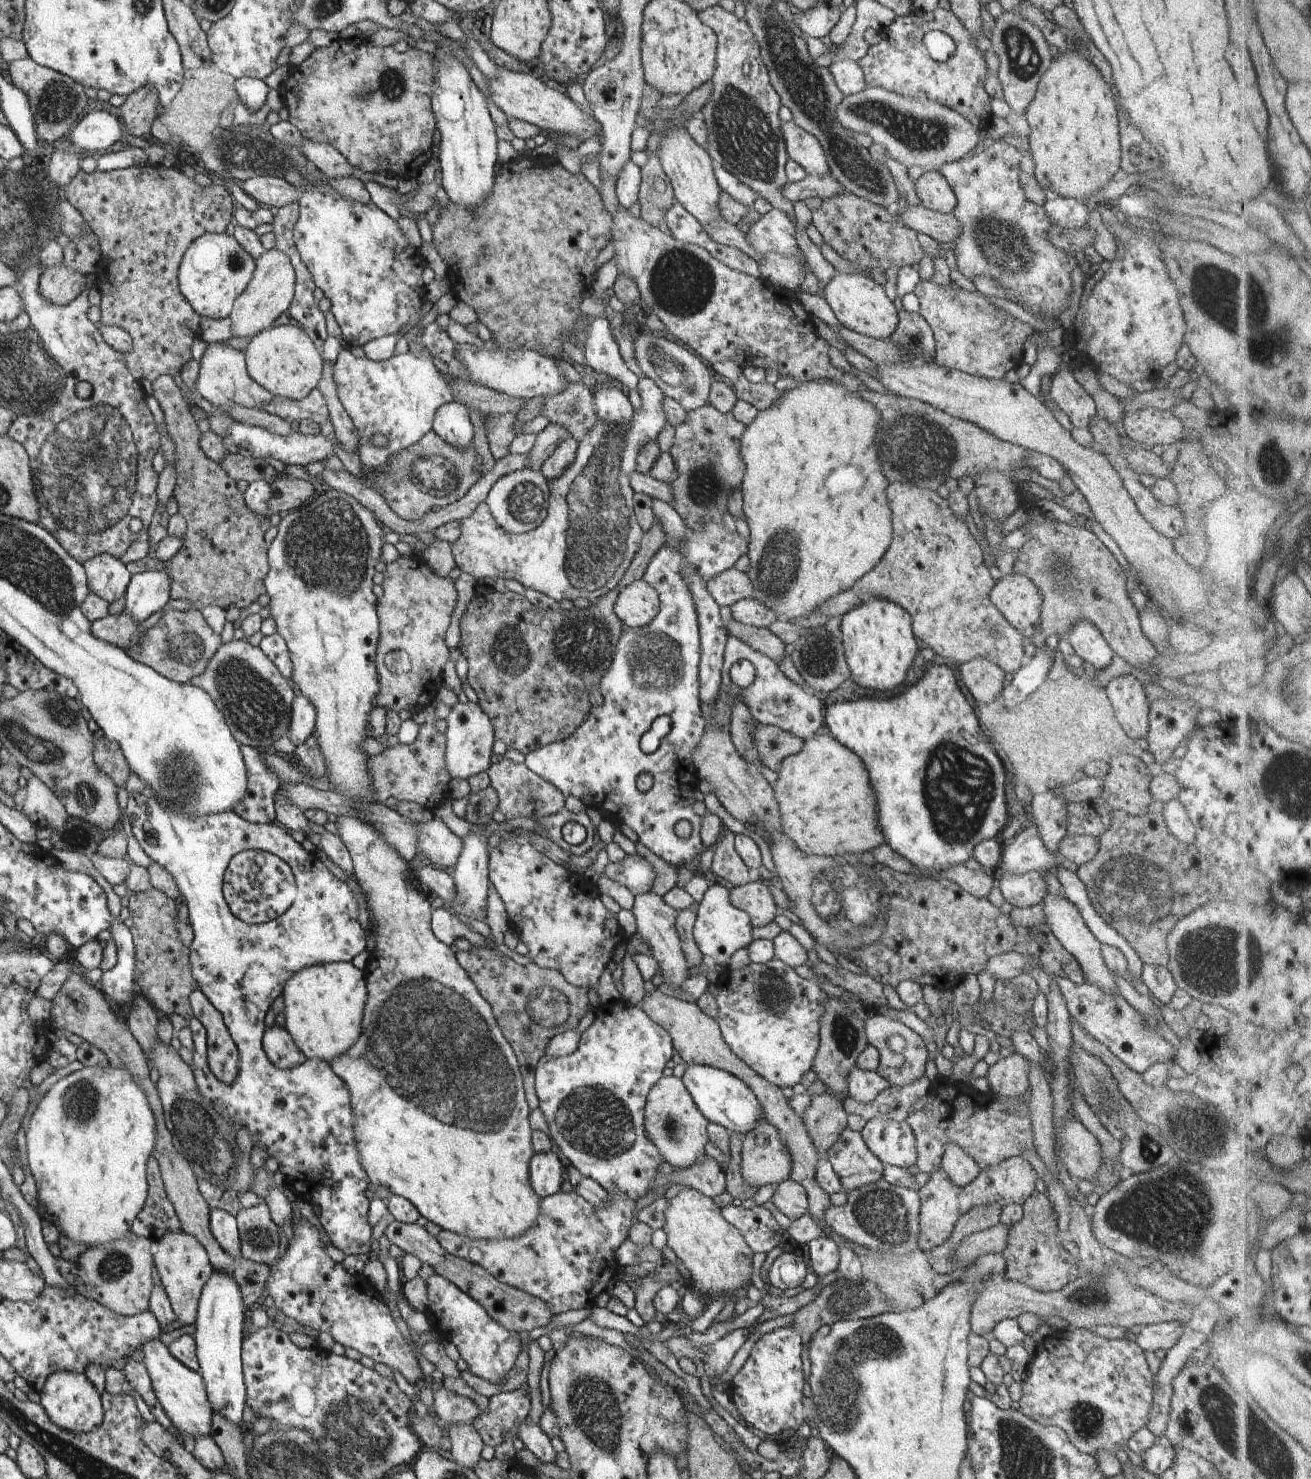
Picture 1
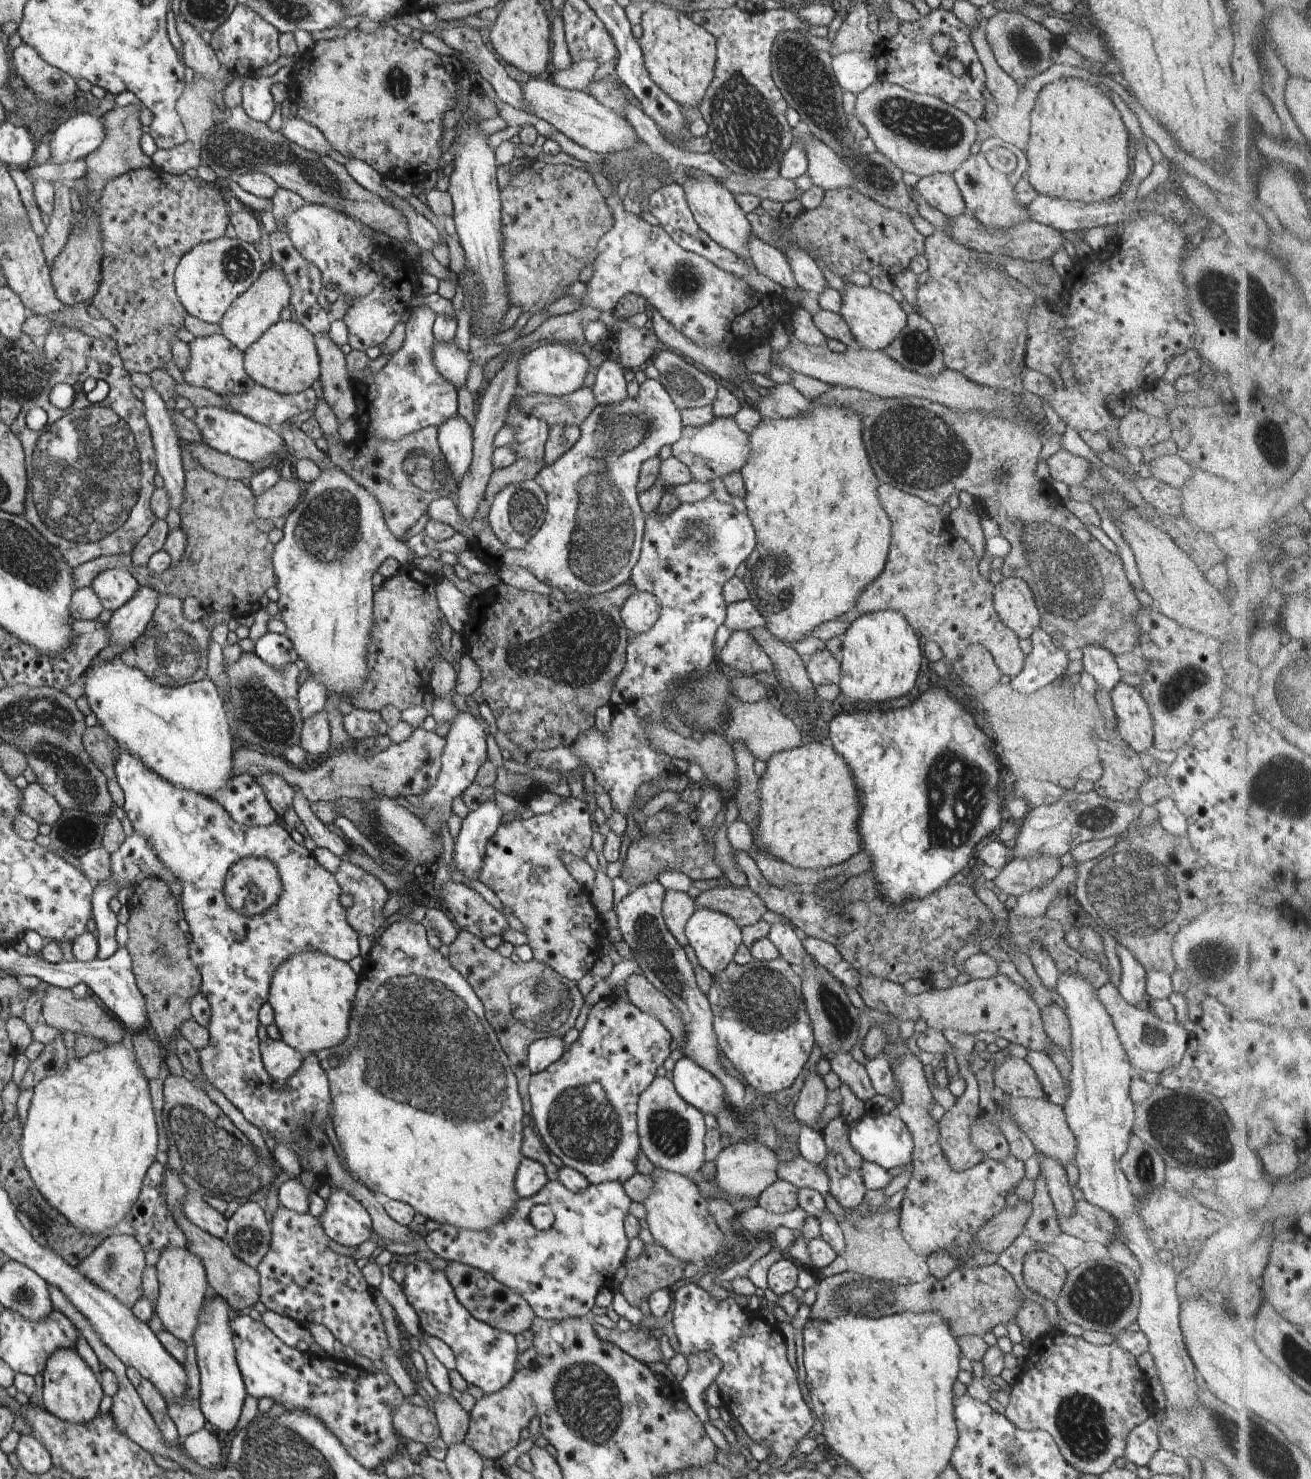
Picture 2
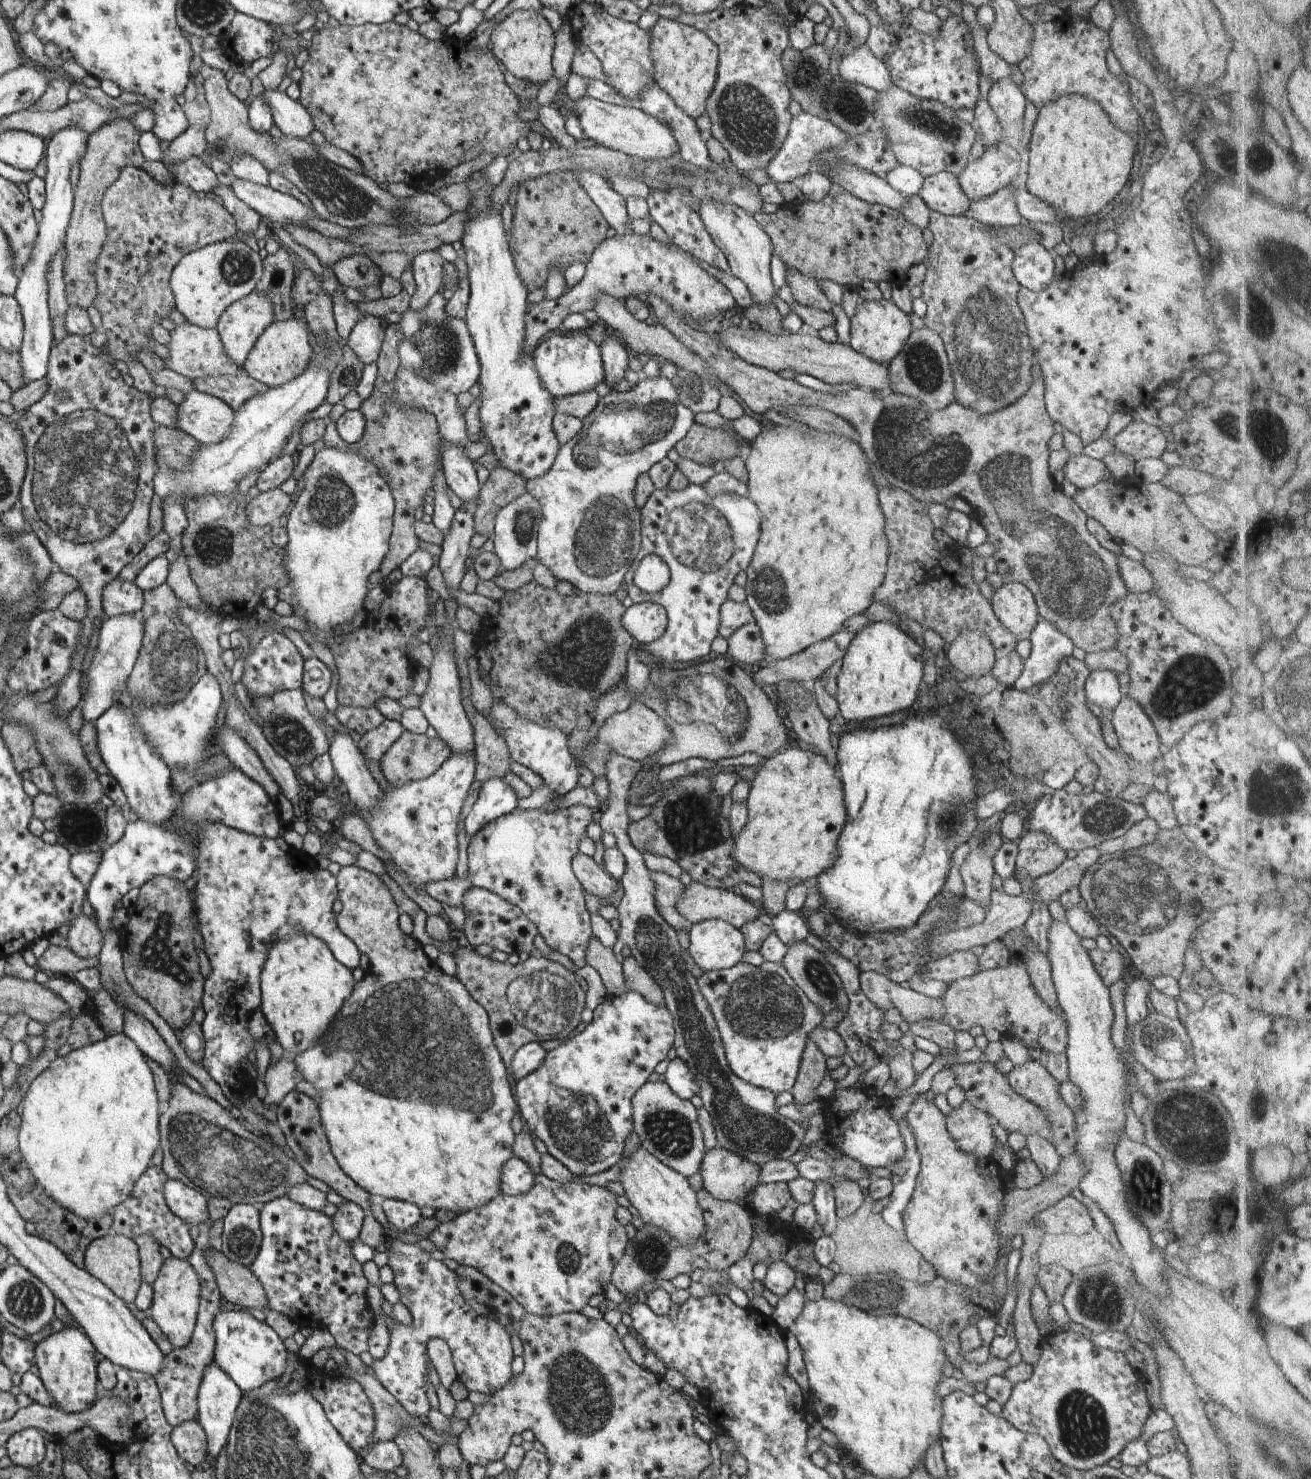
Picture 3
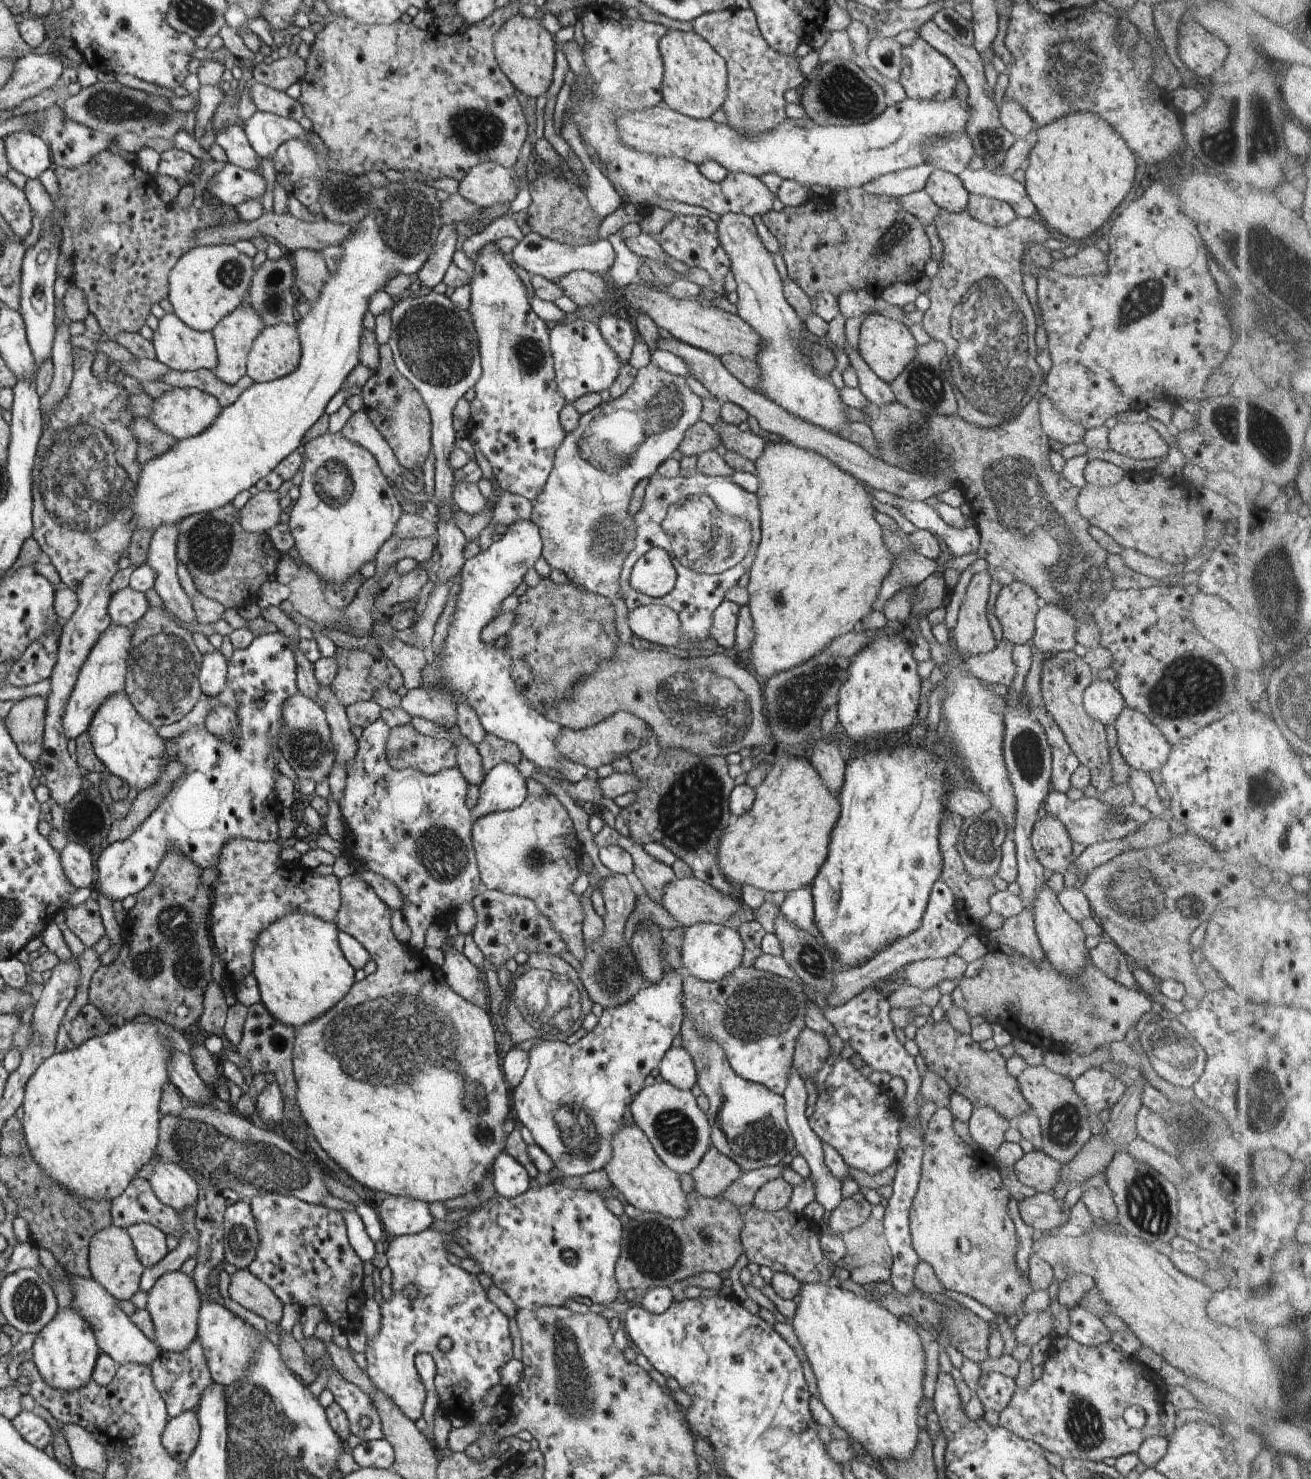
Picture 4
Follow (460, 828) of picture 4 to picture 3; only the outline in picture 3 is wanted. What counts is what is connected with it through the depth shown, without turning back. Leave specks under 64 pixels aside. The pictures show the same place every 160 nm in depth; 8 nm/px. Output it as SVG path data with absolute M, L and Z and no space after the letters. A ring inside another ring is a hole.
M385 719L378 728L368 730L358 742L359 750L364 758L380 762L388 748L400 738L404 728L399 721ZM453 752L439 770L429 778L410 780L402 786L391 786L390 791L382 790L382 798L372 810L353 807L353 813L362 818L378 847L389 854L395 866L404 872L416 891L426 890L431 881L450 880L456 877L459 862L459 844L457 826L463 813L464 802L468 797L470 786L475 782L475 754L456 754Z

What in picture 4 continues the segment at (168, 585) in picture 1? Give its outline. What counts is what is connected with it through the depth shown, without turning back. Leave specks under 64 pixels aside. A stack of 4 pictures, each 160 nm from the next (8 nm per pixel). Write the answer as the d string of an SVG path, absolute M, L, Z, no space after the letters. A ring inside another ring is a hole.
M112 623L111 627L99 638L98 644L91 651L87 663L79 674L75 689L67 703L63 728L68 740L76 740L83 733L87 733L100 706L103 706L103 703L114 694L125 692L126 681L130 674L131 643L129 628L115 623Z

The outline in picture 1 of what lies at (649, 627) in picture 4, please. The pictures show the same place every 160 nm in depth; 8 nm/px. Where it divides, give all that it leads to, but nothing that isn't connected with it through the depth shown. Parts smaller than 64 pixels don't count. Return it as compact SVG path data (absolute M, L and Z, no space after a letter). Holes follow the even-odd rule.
M636 580L620 590L614 613L630 629L650 626L659 612L659 597L656 590L644 580Z

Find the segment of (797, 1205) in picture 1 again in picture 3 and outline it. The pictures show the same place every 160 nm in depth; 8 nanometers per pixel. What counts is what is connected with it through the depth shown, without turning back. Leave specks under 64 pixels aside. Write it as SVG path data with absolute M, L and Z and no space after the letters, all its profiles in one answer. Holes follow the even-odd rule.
M774 1182L759 1184L751 1198L754 1214L760 1218L776 1215L788 1205L791 1193L788 1183Z

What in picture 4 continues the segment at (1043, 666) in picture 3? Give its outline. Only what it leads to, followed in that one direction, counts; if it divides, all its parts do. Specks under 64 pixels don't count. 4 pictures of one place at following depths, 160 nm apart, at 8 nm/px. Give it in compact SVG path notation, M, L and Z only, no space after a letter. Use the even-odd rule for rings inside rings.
M1042 602L1035 619L1035 634L1030 643L1041 653L1073 651L1076 646L1078 618L1062 604Z

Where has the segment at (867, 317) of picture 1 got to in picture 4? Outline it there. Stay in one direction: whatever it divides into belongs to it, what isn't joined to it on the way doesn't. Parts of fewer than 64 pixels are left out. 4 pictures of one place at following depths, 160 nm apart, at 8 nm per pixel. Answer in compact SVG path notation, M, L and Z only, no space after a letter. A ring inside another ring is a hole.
M874 313L862 322L860 343L858 344L859 354L869 368L888 384L892 383L892 380L895 380L908 365L908 362L914 358L916 348L918 348L918 342L912 336L909 327L902 324L900 320Z

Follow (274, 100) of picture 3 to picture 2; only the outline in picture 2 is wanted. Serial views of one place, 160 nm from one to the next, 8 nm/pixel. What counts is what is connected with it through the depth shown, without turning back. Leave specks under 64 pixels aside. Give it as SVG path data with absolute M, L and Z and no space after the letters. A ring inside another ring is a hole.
M290 115L285 118L279 131L287 140L305 150L328 155L332 149L331 144L324 138L324 134L319 131L319 128L308 124L298 116Z

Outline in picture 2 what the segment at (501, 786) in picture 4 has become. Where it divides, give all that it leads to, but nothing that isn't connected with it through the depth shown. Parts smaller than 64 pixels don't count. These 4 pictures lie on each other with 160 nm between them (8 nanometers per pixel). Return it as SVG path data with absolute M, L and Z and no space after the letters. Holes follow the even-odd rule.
M495 799L480 804L463 819L462 829L454 846L453 858L456 869L470 880L478 879L484 862L488 840L498 830L503 817Z

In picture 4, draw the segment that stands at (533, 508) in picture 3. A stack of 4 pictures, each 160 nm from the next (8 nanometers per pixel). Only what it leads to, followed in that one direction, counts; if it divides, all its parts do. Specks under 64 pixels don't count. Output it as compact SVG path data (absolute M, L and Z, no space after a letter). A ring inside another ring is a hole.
M527 519L512 524L498 542L491 542L488 550L465 562L460 573L461 592L458 594L450 633L440 655L428 652L429 660L423 671L422 685L446 689L457 700L466 697L486 733L514 744L541 773L552 774L565 785L575 785L587 778L588 768L562 758L555 743L564 729L532 709L517 690L511 678L511 661L505 650L481 640L482 629L502 614L500 608L503 600L520 586L527 571L541 558L542 550L539 529Z

